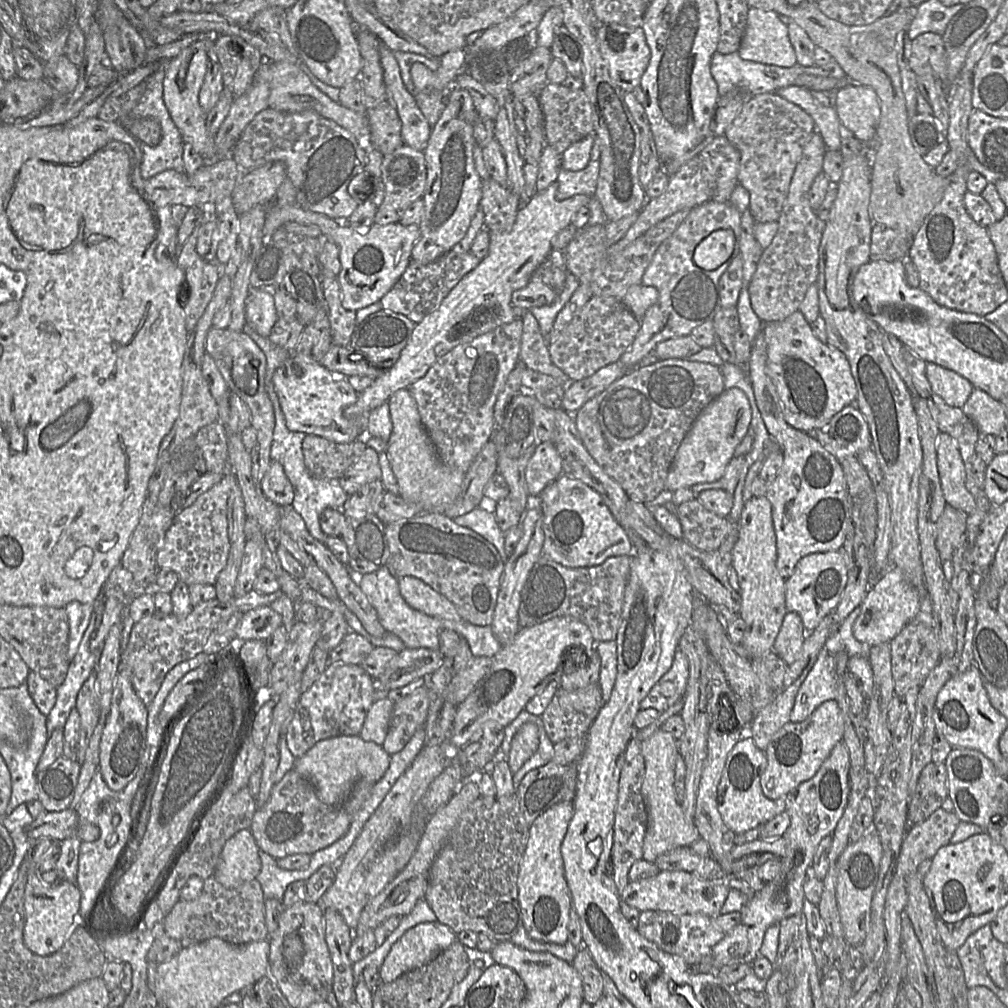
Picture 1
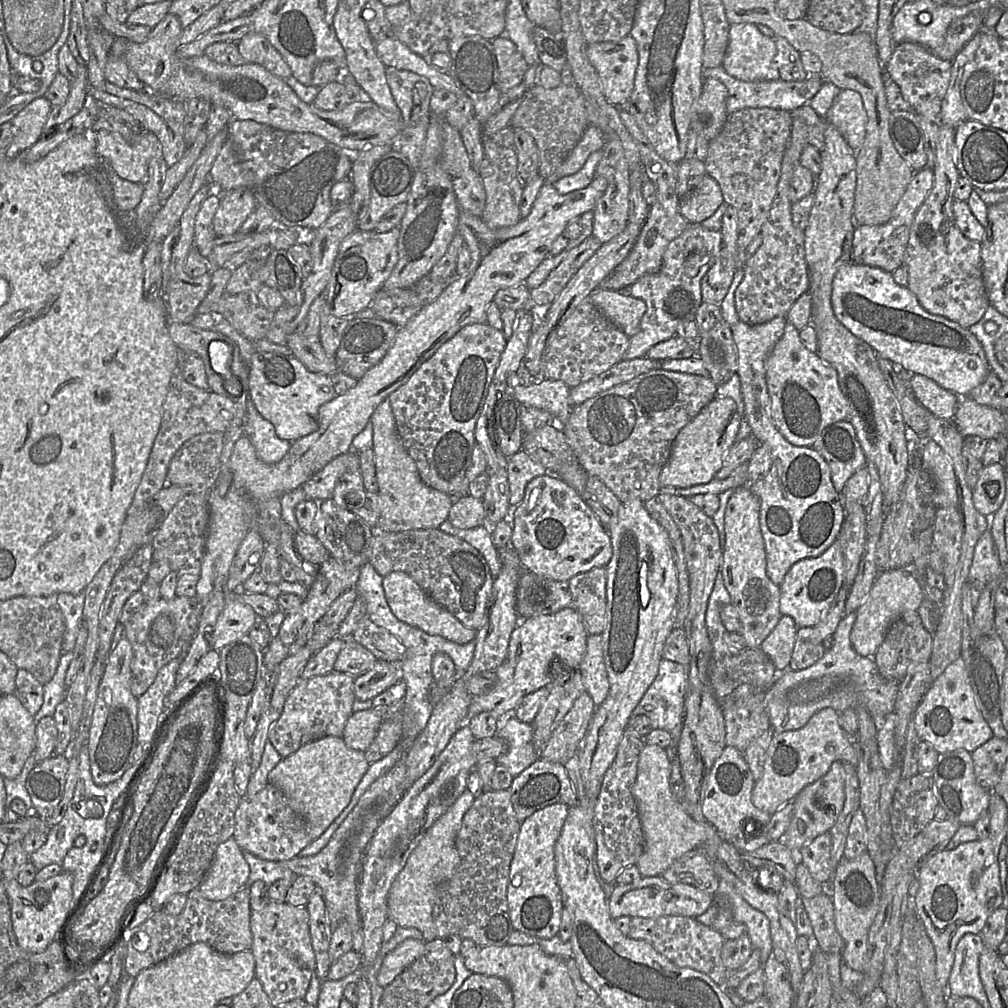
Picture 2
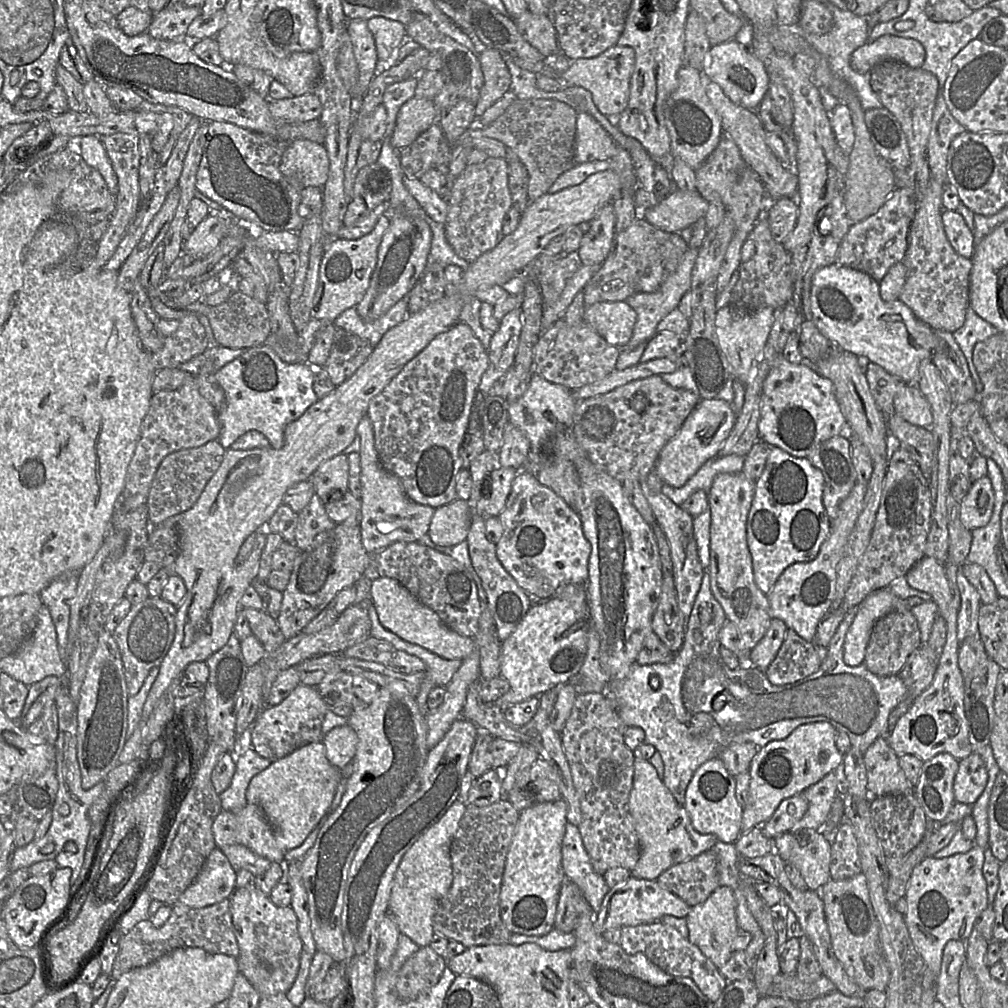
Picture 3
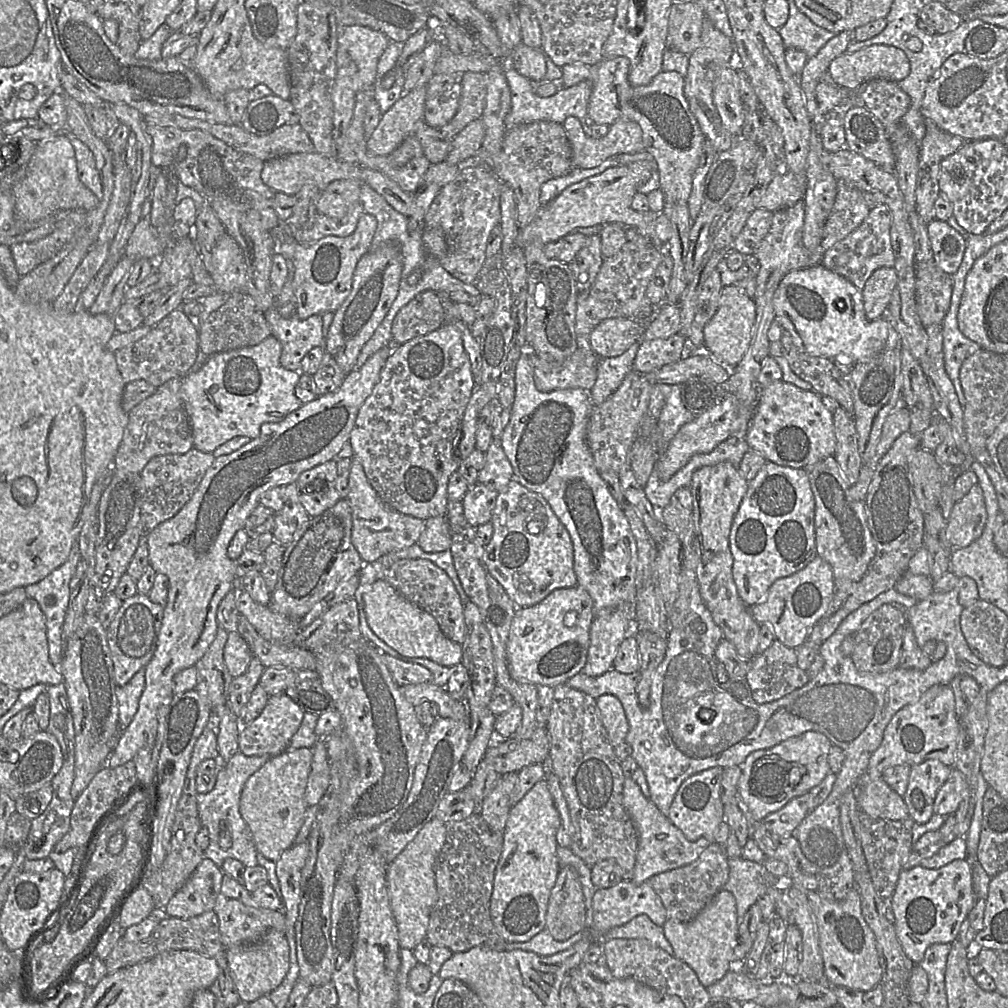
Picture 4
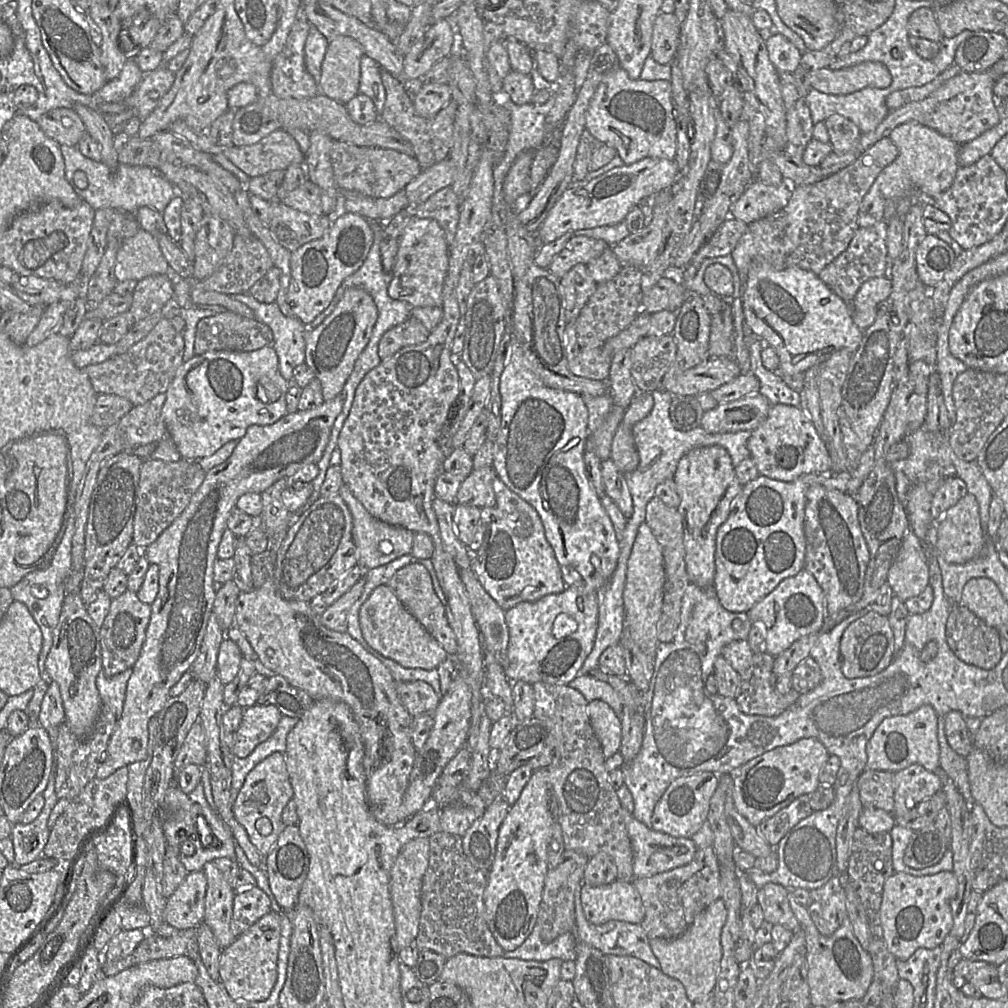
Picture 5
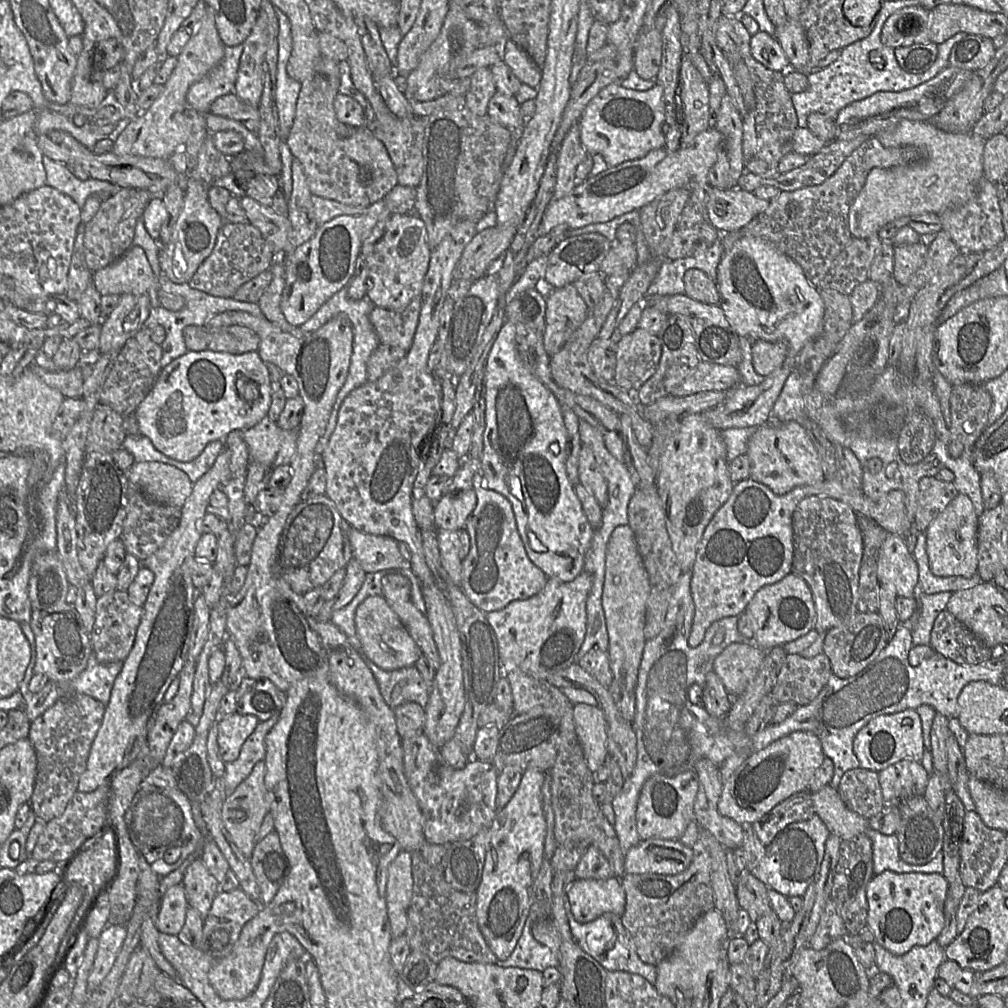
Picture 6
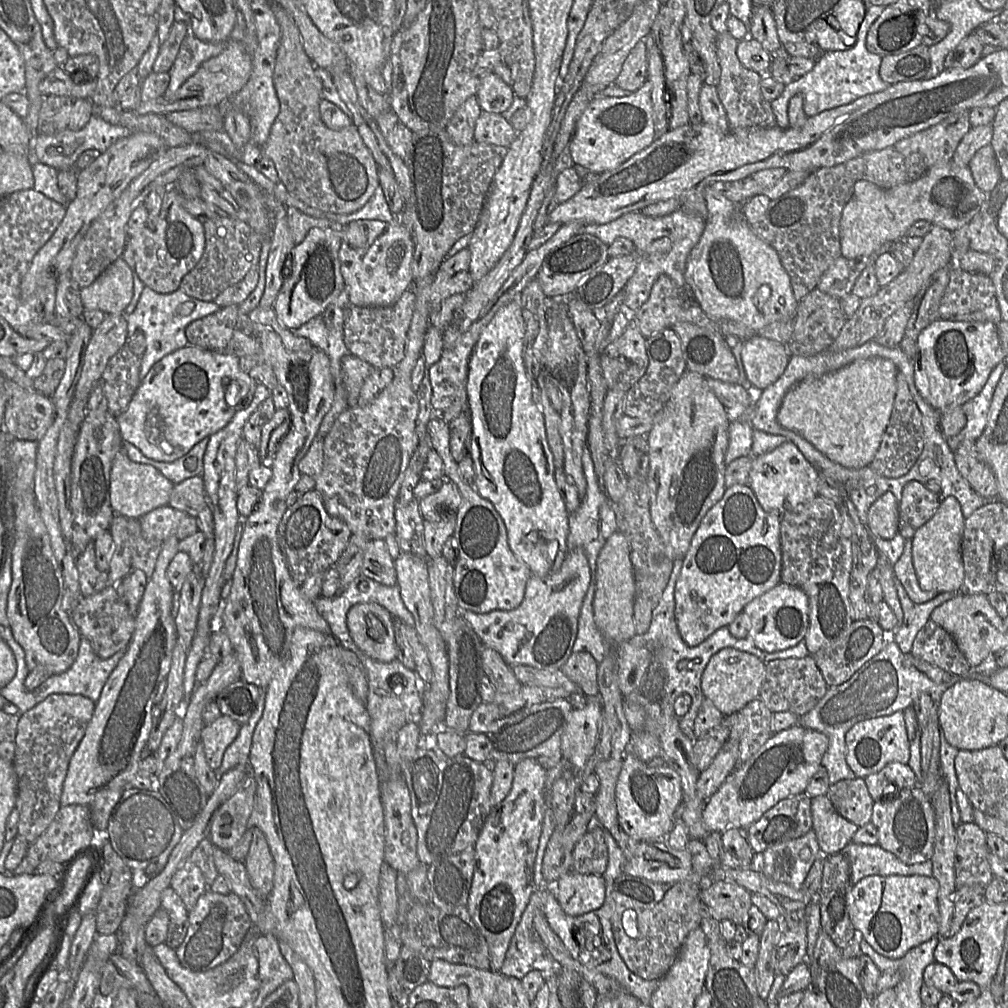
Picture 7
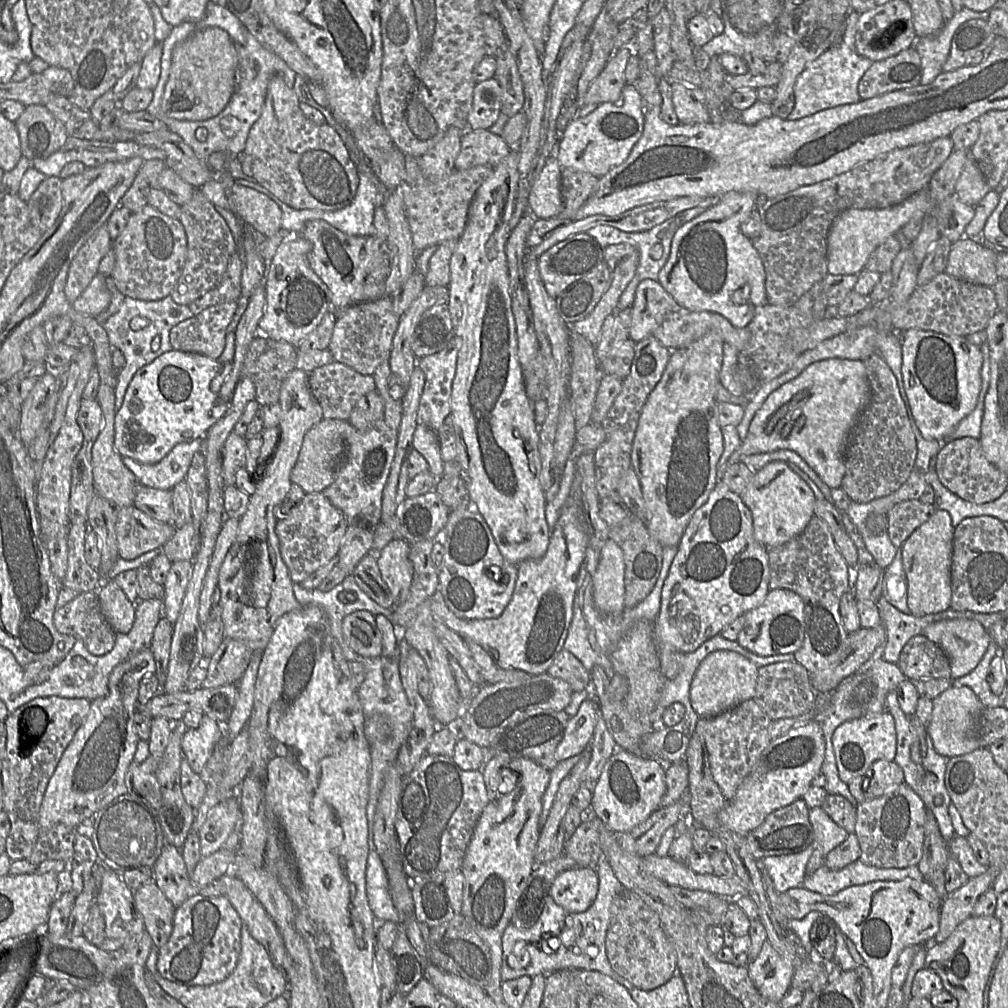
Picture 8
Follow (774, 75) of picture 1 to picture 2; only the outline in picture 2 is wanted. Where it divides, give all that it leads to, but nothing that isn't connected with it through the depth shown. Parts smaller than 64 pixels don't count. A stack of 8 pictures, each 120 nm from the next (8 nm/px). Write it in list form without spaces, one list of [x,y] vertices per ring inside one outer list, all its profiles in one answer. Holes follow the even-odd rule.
[[[720,65],[703,70],[703,78],[719,81],[727,90],[726,111],[728,116],[743,108],[773,108],[792,111],[809,103],[826,82],[819,74],[809,75],[801,81],[743,81],[729,75]]]

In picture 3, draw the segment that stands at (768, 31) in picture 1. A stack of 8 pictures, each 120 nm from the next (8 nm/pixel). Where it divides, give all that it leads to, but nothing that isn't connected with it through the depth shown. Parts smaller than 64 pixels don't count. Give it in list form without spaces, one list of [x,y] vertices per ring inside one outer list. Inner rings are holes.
[[[735,39],[712,47],[707,54],[701,71],[711,82],[717,83],[733,103],[743,108],[755,110],[769,91],[770,77],[764,64],[753,55],[748,46],[739,43]]]

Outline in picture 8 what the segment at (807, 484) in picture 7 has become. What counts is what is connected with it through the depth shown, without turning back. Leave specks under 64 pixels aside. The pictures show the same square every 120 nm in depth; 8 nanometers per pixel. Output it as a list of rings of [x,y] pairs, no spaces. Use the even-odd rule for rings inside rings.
[[[783,461],[770,462],[754,472],[740,496],[751,512],[755,540],[768,550],[800,534],[814,515],[813,490]]]

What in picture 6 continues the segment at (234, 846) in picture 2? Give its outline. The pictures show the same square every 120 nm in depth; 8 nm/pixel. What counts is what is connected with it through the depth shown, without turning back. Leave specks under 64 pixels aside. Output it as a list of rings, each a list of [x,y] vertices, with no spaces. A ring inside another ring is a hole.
[[[179,883],[169,888],[161,898],[156,919],[158,931],[177,935],[185,923],[188,908],[184,886]]]

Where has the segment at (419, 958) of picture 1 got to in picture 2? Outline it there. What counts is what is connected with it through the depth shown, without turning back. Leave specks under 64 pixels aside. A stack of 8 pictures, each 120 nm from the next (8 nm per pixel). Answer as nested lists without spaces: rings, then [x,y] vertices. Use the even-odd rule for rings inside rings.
[[[406,939],[386,955],[377,975],[378,984],[386,988],[425,951],[426,942]]]

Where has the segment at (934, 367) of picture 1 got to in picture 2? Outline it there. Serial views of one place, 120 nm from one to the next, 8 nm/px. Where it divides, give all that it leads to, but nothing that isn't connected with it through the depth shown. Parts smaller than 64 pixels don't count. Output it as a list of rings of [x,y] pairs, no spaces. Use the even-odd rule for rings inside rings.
[[[921,374],[908,377],[908,384],[917,401],[934,416],[952,419],[961,397]]]

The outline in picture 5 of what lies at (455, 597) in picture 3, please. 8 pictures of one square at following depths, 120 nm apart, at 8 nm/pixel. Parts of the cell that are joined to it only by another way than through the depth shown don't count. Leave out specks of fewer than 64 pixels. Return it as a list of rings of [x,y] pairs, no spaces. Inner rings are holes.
[[[421,563],[405,565],[388,580],[387,586],[394,592],[403,607],[414,616],[427,632],[443,647],[449,656],[457,650],[457,641],[446,616],[446,607],[435,592],[432,577]]]

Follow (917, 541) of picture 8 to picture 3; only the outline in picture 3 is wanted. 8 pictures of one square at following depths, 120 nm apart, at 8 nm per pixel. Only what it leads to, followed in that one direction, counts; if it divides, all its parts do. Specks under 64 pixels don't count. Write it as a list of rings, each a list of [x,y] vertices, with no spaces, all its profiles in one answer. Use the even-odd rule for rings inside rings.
[[[987,475],[973,482],[960,501],[962,525],[971,531],[987,525],[993,513],[994,501],[994,490]]]

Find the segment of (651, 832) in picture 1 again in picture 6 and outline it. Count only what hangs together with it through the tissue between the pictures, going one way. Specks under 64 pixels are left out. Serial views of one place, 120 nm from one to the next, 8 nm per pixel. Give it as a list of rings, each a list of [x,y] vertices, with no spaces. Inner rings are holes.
[[[641,840],[625,856],[626,874],[675,875],[683,872],[693,857],[691,847],[678,840]]]

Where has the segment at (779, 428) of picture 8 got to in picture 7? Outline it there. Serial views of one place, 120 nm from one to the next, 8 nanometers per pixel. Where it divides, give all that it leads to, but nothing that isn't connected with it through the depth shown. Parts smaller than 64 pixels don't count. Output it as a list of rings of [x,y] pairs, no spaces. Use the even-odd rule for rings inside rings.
[[[871,357],[857,359],[820,377],[803,380],[784,396],[777,421],[783,428],[805,438],[829,460],[848,469],[861,469],[874,458],[889,423],[897,390],[897,372],[890,360]]]

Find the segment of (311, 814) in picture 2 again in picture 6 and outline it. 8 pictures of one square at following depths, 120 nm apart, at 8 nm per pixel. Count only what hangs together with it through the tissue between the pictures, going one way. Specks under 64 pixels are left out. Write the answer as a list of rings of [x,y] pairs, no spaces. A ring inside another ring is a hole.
[[[264,760],[259,761],[253,767],[250,775],[236,787],[230,796],[225,798],[221,807],[221,819],[224,827],[231,835],[234,844],[248,859],[257,843],[256,833],[269,813],[268,794],[264,783],[265,773],[265,762]]]

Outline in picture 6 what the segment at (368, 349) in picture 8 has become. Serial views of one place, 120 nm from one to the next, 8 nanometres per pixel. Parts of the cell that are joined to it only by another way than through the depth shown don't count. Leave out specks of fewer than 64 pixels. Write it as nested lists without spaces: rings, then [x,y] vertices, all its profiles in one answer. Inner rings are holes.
[[[421,296],[415,297],[402,310],[375,307],[369,320],[378,336],[379,344],[408,351],[413,342],[421,310]]]

